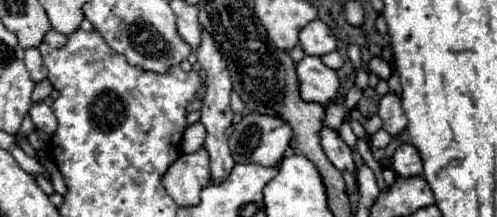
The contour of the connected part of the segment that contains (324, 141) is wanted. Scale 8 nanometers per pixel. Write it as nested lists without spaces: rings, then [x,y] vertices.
[[[325,123],[319,129],[319,139],[321,139],[321,147],[325,151],[325,155],[329,157],[329,161],[339,169],[347,169],[347,171],[355,171],[353,165],[353,153],[351,149],[345,145],[345,141],[339,137],[339,131],[327,127]]]

